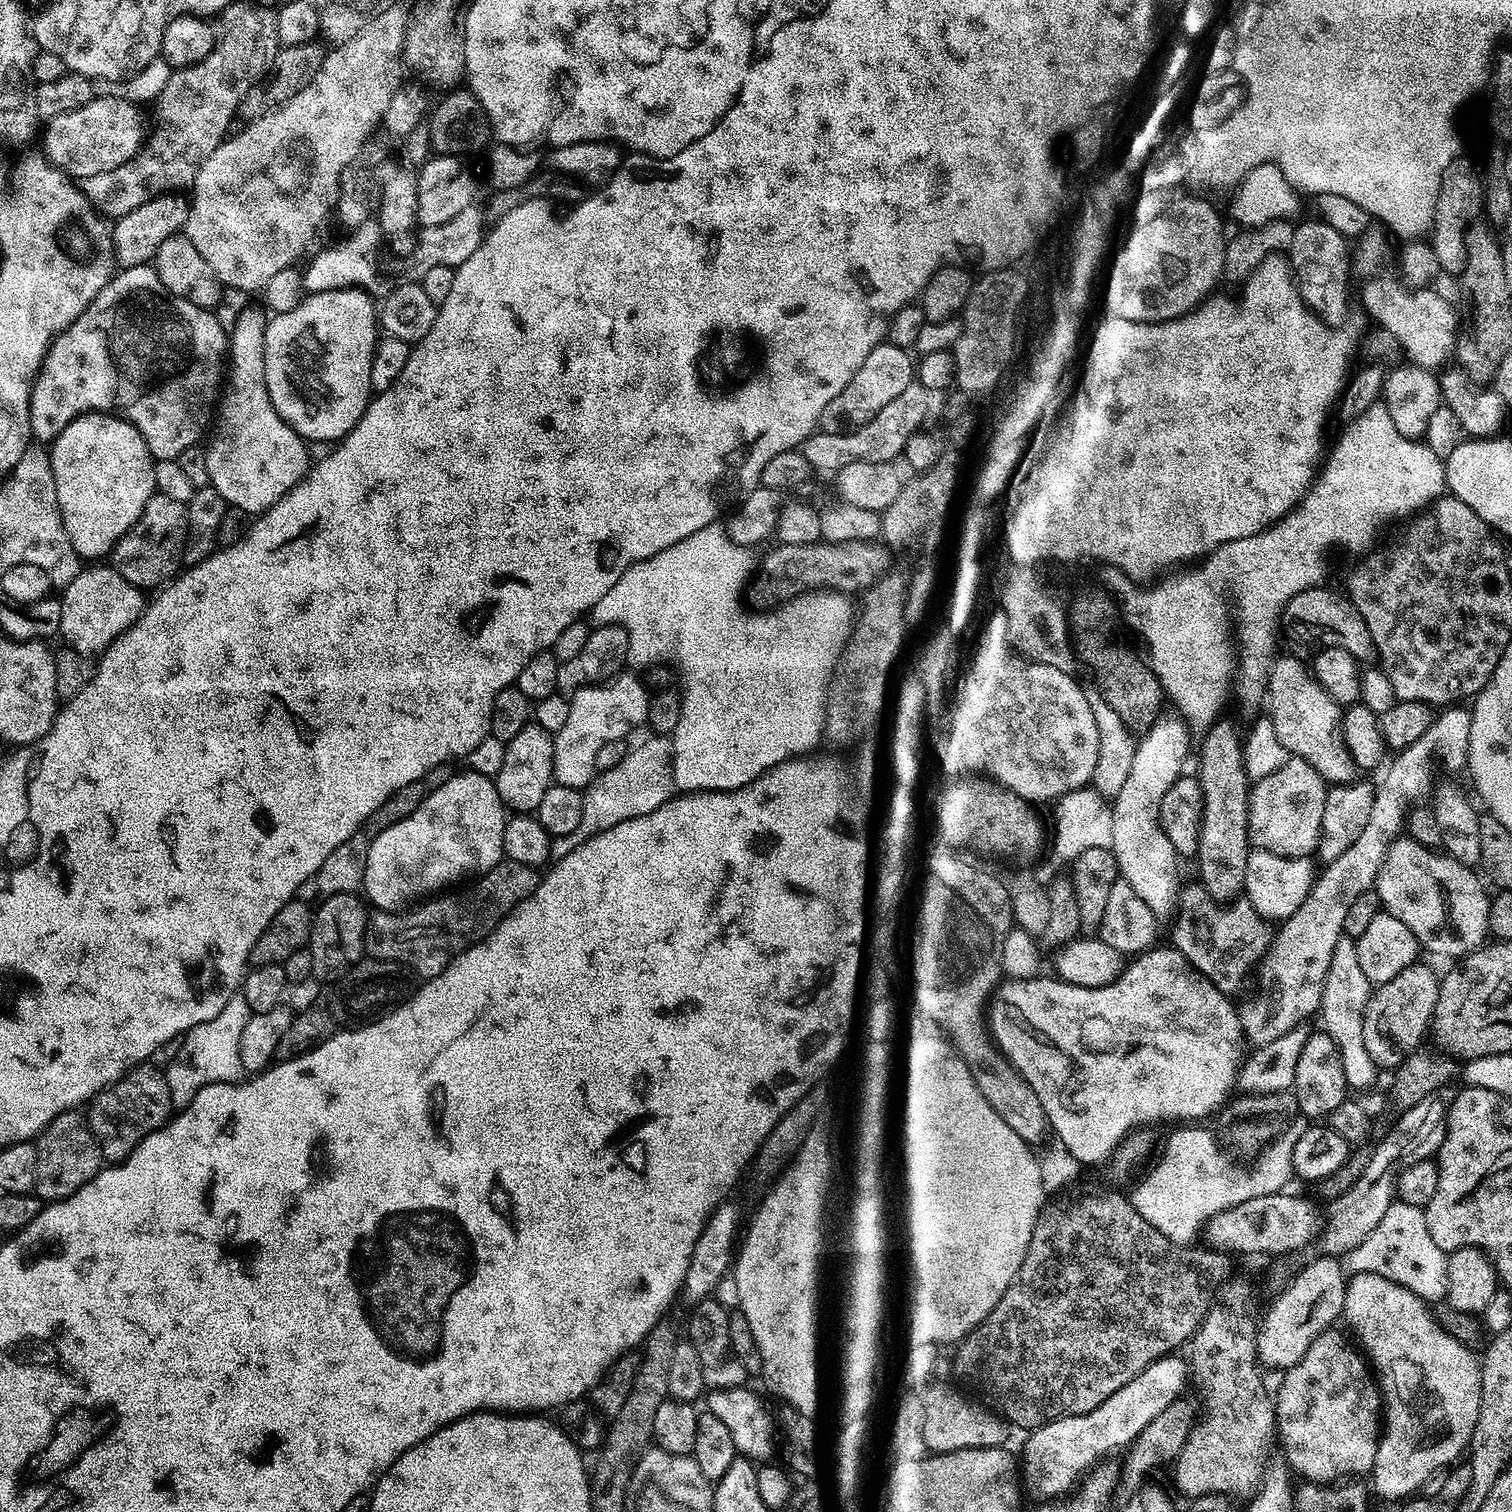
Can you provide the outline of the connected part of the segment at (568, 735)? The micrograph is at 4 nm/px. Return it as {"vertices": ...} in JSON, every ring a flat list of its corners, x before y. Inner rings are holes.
{"vertices":[[618,672,609,677,605,684,588,685,571,693,566,721,564,721,562,728,554,733,552,741,552,774,555,783,577,790,587,788,598,772,595,762,595,755,598,754,598,750,601,750,602,746,608,742,630,737,632,729,648,720,650,696,649,693,646,694,648,692,647,687,641,683,635,673,626,673]]}

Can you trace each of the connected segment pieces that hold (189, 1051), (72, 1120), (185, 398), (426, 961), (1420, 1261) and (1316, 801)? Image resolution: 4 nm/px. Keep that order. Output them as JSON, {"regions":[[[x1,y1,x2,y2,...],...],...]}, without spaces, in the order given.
{"regions":[[[233,998,218,1010,218,1014,214,1014,214,1018,210,1018,210,1022,202,1022,179,1037,176,1053,168,1069,162,1072,173,1105,188,1104,202,1086,235,1084,245,1075,238,1058,238,1038,242,1038,242,1026,246,1026,249,1015,248,1003,243,998]],[[79,1111,58,1114,35,1137,36,1145,36,1186,35,1195,41,1201,64,1200,74,1194,83,1184,96,1177,102,1167,100,1147,94,1134,88,1128,87,1119]],[[143,264,117,271,88,309,48,345,40,373,32,383,33,437,51,442,69,422,86,412,118,410,142,434,153,461,175,460,182,450,197,447,201,443,200,435,209,431,226,372,230,336,216,314,170,294,162,286,155,267]],[[504,858,479,877,480,888,460,892,457,896,440,894,399,914,373,911,362,933,364,948,368,951,365,953,374,960,393,960,409,973,417,972,420,978,437,976,456,955,487,938,501,920,535,890,536,872,533,865]],[[1391,1204,1379,1231,1371,1232,1354,1251,1347,1253,1346,1264,1353,1273,1369,1272,1390,1278,1390,1282,1410,1290,1426,1302,1440,1302,1448,1295,1448,1256,1430,1238,1424,1208,1419,1204]],[[1301,756,1288,758,1276,772,1255,781,1250,792,1248,830,1257,849,1279,856,1311,857,1319,849,1330,788]]]}

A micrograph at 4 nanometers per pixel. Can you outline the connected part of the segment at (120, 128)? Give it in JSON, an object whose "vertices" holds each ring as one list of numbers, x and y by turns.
{"vertices":[[98,97,86,102,70,114,60,114,47,121,43,155,67,176,83,178,90,174,106,174,134,158,146,140,144,120,135,103,122,98]]}

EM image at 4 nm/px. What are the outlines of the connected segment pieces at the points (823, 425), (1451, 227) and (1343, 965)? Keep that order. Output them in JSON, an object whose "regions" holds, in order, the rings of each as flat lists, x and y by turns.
{"regions":[[[881,342,870,350,866,362,857,370,850,382,846,382,846,390,838,394,826,405,826,410,822,410,819,431,822,432,851,432,854,428,862,427,886,402,894,402,902,390,906,390,914,383,914,360,908,357,909,353,903,348,894,346,887,342]],[[1457,158,1442,174,1442,186,1436,199,1436,213,1430,229,1430,243,1438,254,1438,262,1445,273,1463,273,1467,265,1466,238,1467,230,1481,215,1484,206,1484,186,1481,177,1477,175,1478,168,1465,158]],[[1341,939,1334,950,1330,970,1324,978,1324,993,1320,1003,1319,1019,1324,1019,1323,1031,1334,1038,1340,1051,1346,1082,1354,1082,1354,1090,1366,1090,1366,1082,1375,1085,1378,1080,1378,1065,1368,1064,1367,1048,1362,1048,1364,1037,1364,1015,1362,1004,1368,1004,1366,992,1373,992,1374,985,1368,981,1365,971,1358,964,1355,943,1351,939]]]}

